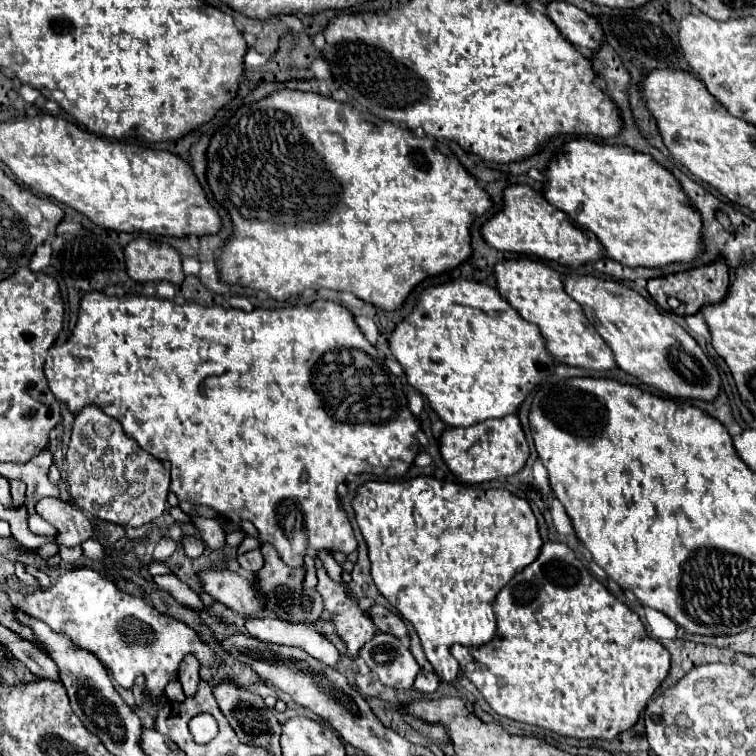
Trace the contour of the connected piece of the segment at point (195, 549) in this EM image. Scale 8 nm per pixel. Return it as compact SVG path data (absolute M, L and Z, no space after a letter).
M184 535L182 537L182 547L184 547L184 553L188 555L188 557L192 557L192 559L198 559L202 553L204 553L204 543L200 543L196 537L192 537L192 535Z

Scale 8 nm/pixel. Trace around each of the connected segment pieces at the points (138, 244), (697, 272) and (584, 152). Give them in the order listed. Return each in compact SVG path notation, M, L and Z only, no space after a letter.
M138 237L124 249L126 271L134 281L170 281L180 285L184 281L182 255L166 241Z
M716 261L710 267L692 269L692 271L686 271L686 273L676 273L676 275L668 275L668 277L648 281L648 291L650 291L652 299L662 309L666 309L670 313L676 313L676 315L682 315L682 317L700 313L700 309L704 305L722 303L728 295L728 287L730 287L730 279L728 279L728 267L726 267L724 261Z
M572 139L550 161L544 197L556 209L568 213L580 227L592 231L606 249L606 257L626 267L660 269L670 263L692 263L704 253L702 217L688 201L676 177L654 157L620 145L600 145L588 139Z

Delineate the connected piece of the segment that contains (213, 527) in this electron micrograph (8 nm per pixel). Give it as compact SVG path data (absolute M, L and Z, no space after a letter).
M192 517L192 519L194 519L194 527L200 531L200 537L206 543L206 547L220 551L226 545L226 533L214 519L204 519L204 517Z

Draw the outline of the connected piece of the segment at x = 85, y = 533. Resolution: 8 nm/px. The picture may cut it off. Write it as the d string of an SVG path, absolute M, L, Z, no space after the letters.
M42 497L36 503L36 511L60 531L58 543L62 545L74 547L74 545L84 543L92 535L90 519L72 503L66 503L54 497L48 497L48 499Z

